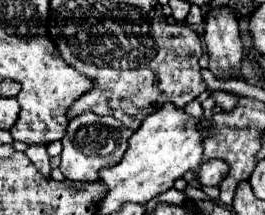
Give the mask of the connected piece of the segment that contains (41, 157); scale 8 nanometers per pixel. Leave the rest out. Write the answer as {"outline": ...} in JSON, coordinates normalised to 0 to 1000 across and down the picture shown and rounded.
{"outline":[[[113,670],[106,698],[98,698],[98,726],[136,763],[136,781],[166,809],[166,819],[189,819],[189,726],[174,707],[174,679],[166,670]]]}

